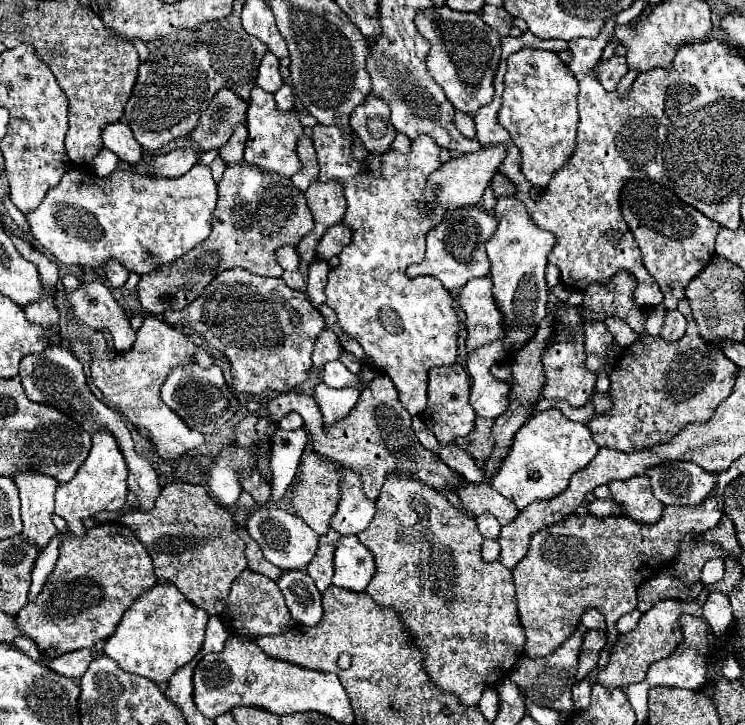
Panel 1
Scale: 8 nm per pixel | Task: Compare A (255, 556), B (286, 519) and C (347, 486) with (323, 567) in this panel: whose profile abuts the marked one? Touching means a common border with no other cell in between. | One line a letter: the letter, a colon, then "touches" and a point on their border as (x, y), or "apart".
A: apart
B: touches (314, 554)
C: touches (336, 531)

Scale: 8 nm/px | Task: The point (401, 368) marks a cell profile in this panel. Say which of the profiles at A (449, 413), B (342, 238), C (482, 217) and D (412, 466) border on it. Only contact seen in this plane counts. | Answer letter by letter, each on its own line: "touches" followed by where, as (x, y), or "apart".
A: touches (427, 383)
B: touches (351, 237)
C: touches (423, 260)
D: touches (397, 391)

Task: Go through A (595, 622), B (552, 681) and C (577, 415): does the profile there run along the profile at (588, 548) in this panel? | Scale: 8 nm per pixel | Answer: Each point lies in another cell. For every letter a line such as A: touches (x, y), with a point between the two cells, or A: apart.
A: touches (599, 612)
B: touches (552, 650)
C: apart

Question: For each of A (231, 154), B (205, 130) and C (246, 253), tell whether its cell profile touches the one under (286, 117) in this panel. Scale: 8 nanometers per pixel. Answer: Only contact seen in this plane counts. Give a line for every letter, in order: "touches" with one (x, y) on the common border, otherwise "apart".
A: touches (245, 141)
B: touches (246, 112)
C: touches (266, 171)

